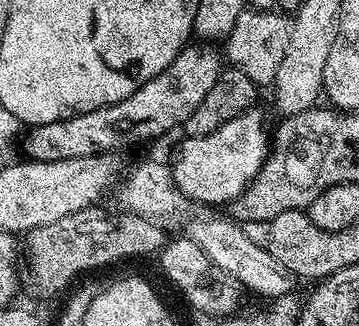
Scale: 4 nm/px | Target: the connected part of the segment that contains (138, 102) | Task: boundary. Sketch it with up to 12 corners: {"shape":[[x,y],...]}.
{"shape":[[188,44],[133,96],[34,127],[26,157],[114,154],[182,127],[224,59]]}

